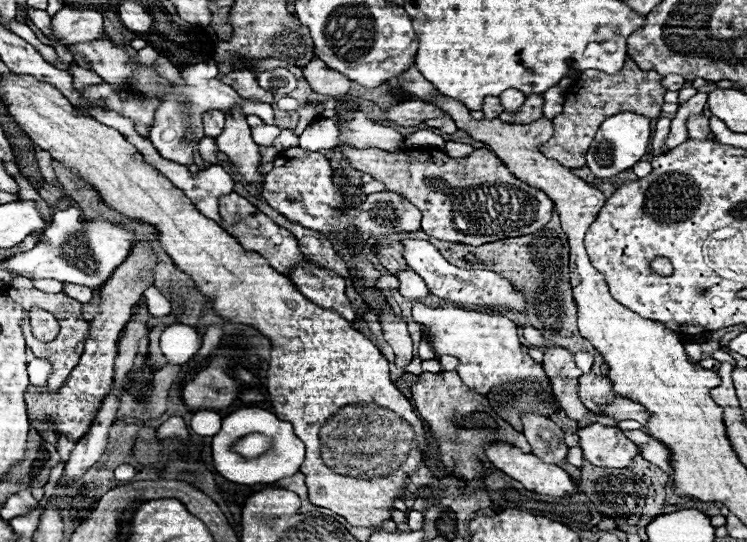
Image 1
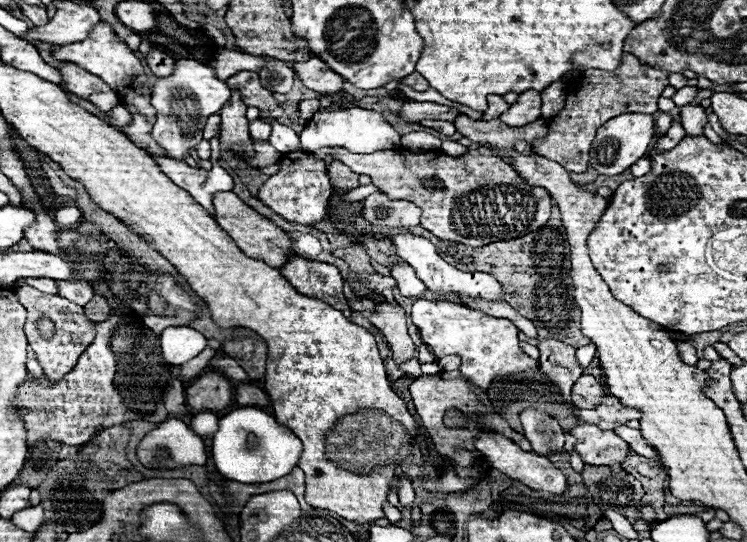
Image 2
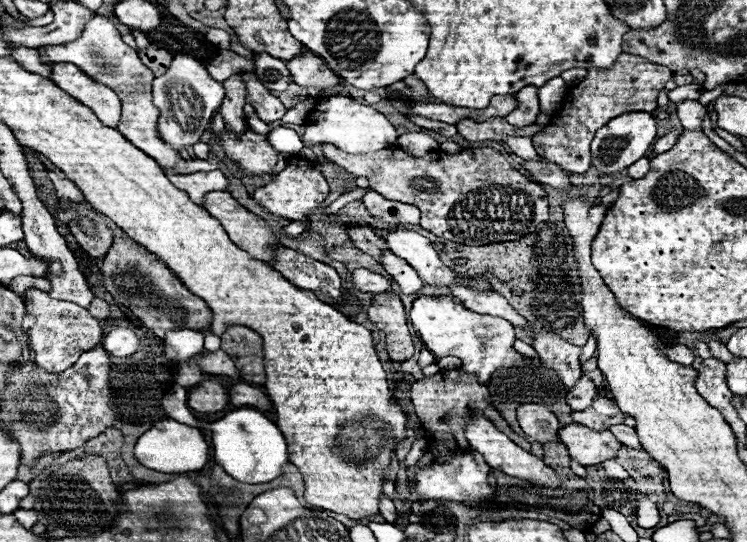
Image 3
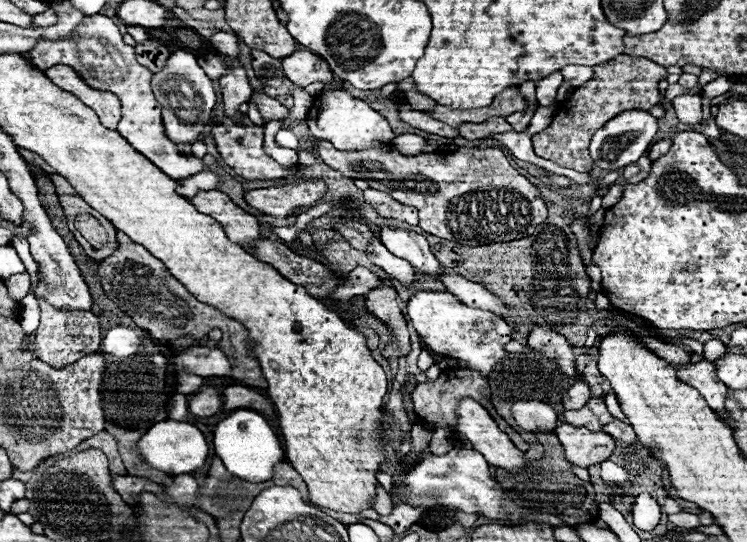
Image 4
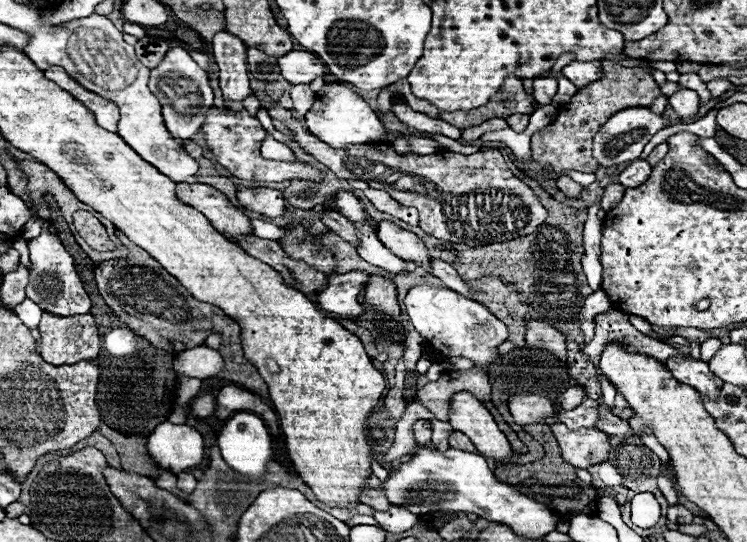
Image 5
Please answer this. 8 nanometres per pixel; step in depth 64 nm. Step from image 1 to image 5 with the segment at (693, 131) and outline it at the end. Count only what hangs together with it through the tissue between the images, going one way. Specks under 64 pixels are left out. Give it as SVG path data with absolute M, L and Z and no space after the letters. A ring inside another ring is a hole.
M680 88L672 98L668 98L668 102L682 120L694 118L698 114L698 108L700 108L698 94L690 92L690 90L684 90L684 88Z

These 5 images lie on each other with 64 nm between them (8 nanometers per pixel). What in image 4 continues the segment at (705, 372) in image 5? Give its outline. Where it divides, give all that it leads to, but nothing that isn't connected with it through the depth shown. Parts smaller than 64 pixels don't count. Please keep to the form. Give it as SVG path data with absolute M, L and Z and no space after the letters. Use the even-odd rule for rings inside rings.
M702 360L698 364L686 364L686 366L676 366L678 368L678 378L692 382L692 386L706 398L706 402L710 404L710 408L714 408L716 412L720 412L726 420L730 420L730 414L724 408L726 396L728 396L728 388L726 384L722 384L716 376L716 364L710 360Z

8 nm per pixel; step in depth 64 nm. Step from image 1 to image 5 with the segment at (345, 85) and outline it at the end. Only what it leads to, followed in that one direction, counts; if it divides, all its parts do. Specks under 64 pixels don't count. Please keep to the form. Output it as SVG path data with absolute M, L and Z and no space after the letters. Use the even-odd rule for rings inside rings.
M292 50L286 56L278 58L278 64L282 76L290 84L310 84L314 78L328 74L328 68L322 64L322 60L306 50Z

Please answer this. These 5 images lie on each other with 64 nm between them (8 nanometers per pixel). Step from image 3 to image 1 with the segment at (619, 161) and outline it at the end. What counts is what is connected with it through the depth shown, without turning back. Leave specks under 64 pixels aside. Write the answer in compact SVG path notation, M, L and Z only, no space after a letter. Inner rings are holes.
M620 112L610 118L606 118L598 132L596 138L592 140L588 152L586 152L586 166L592 170L596 178L610 178L616 176L628 168L632 168L640 158L646 154L648 142L650 142L650 120L642 118L640 114L634 112Z

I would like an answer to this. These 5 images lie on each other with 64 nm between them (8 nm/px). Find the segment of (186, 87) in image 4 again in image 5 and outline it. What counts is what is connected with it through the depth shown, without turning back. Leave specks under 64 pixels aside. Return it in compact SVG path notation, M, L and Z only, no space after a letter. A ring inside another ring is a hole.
M172 48L164 56L158 68L150 74L150 90L158 96L162 104L162 114L168 132L174 138L190 140L196 132L200 132L206 112L214 106L214 92L210 88L208 74L192 60L192 56L182 48Z

